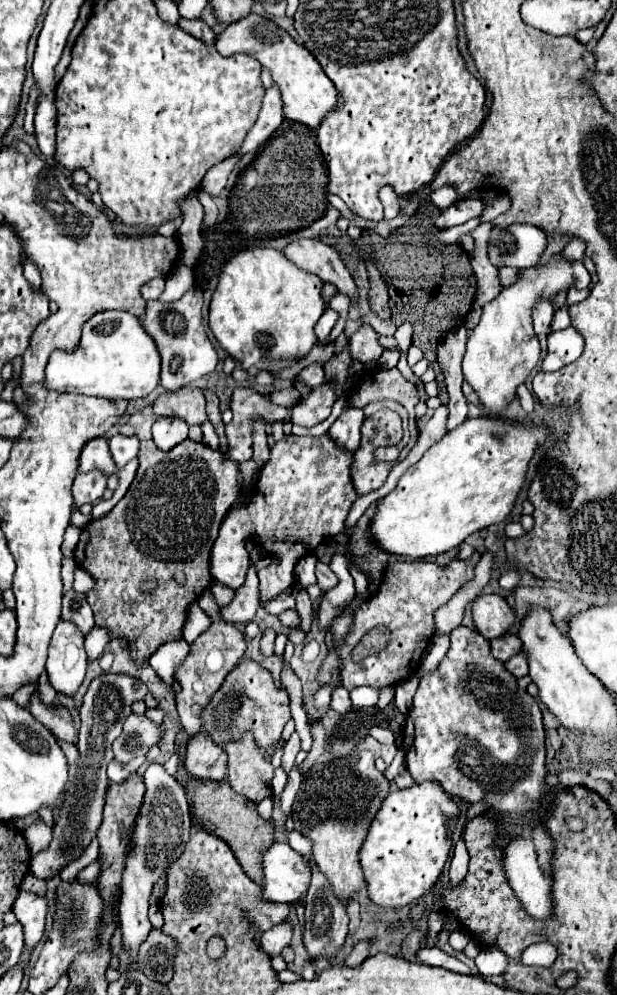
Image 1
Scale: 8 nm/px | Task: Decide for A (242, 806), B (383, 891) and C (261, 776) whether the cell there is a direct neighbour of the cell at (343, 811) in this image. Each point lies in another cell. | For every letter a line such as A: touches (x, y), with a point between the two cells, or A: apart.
A: apart
B: touches (365, 837)
C: apart

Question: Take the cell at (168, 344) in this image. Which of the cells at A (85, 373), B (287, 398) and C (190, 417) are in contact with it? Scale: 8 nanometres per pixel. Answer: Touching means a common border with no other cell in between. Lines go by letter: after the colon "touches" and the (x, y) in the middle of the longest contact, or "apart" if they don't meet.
A: touches (155, 344)
B: apart
C: touches (177, 390)

